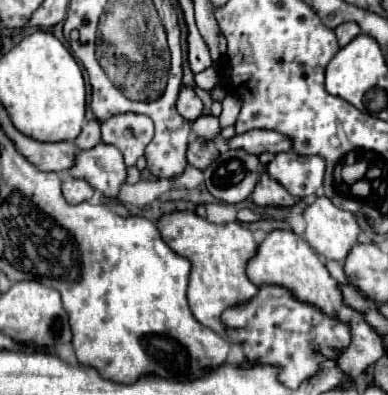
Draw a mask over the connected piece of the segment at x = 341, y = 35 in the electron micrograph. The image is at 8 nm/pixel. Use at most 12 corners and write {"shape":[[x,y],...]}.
{"shape":[[357,22],[335,28],[339,46],[349,44],[361,28]]}

